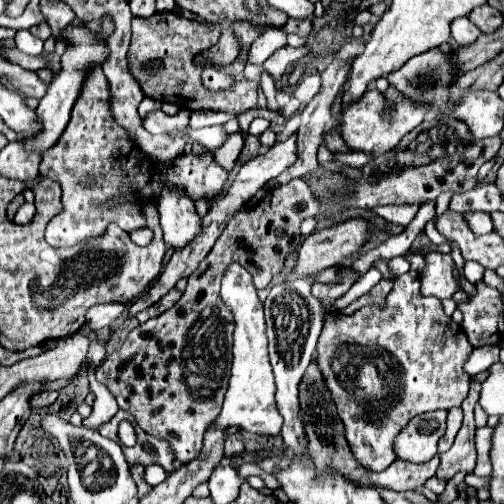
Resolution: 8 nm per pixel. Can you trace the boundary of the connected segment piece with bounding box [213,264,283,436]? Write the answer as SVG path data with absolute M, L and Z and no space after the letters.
M229 264L229 268L225 270L221 280L221 298L235 318L235 334L233 334L235 342L233 342L233 370L229 390L225 394L223 410L213 424L219 428L239 426L253 434L275 436L281 432L283 418L279 416L279 410L275 406L275 380L267 352L263 304L259 300L251 274L241 264Z

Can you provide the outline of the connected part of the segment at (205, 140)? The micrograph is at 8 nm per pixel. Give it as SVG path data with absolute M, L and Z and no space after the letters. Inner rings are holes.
M211 126L211 128L201 128L201 130L189 130L189 136L193 142L201 142L207 148L217 148L227 138L227 132L221 126Z

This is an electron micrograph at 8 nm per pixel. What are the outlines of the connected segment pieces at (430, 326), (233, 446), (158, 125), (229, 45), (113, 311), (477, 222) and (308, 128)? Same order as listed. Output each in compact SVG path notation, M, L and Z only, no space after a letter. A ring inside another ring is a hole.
M345 270L335 284L313 282L311 286L311 294L323 304L323 308L327 308L323 330L317 342L315 364L319 366L327 390L331 392L333 404L339 412L339 418L345 424L345 436L355 460L359 462L359 466L371 472L381 472L397 460L393 440L409 424L411 418L433 410L457 408L467 398L471 376L463 370L463 366L469 360L473 348L461 326L445 316L441 300L421 296L419 274L416 271L410 270L395 279L385 306L365 306L349 316L337 314L333 310L333 302L349 290L353 280L355 276Z
M229 436L225 444L227 444L227 446L225 445L224 452L226 457L240 455L245 451L244 443L239 438L237 438L237 436Z
M157 110L157 112L151 112L143 124L147 130L151 130L153 134L167 134L171 130L185 130L187 122L189 122L189 116L191 112L189 110L179 110L175 116L167 116L165 112Z
M223 30L221 42L219 42L217 46L213 46L211 52L203 52L203 54L201 54L201 64L199 64L199 66L211 64L211 66L225 68L225 66L229 66L229 64L237 58L239 44L237 44L237 40L233 38L231 32L233 32L233 30Z
M119 302L119 304L97 304L87 312L87 324L99 332L109 328L125 310L127 310L129 302Z
M475 212L475 214L467 214L465 216L469 220L469 228L477 234L487 234L493 230L493 220L489 214L485 212Z
M339 62L339 64L329 64L327 70L321 74L323 84L319 94L305 106L303 114L301 114L301 126L299 126L299 134L297 134L297 160L295 164L291 164L287 168L287 172L283 172L281 176L277 176L270 180L266 186L267 188L274 188L277 185L287 184L291 178L299 178L299 176L307 176L313 174L319 166L317 162L317 148L323 144L323 132L327 132L329 124L335 122L333 114L331 114L331 104L339 94L339 88L343 88L343 76L347 76L347 68L351 68L351 62Z

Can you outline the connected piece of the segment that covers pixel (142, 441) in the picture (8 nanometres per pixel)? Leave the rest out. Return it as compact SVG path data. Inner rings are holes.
M137 432L137 444L127 448L123 446L123 454L127 458L129 464L143 464L143 466L149 466L149 464L161 464L167 472L173 472L173 450L171 446L165 442L165 440L159 440L159 438L153 438L145 432Z

